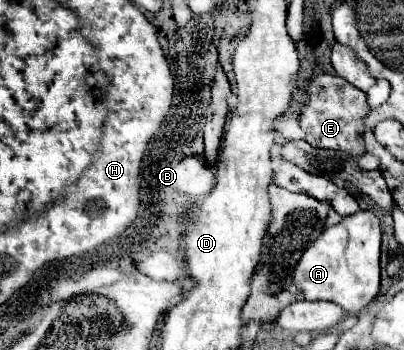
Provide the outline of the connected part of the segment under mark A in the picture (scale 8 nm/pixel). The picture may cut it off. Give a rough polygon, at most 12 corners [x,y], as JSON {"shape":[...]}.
{"shape":[[380,219],[324,229],[292,275],[306,301],[362,311],[380,291]]}

